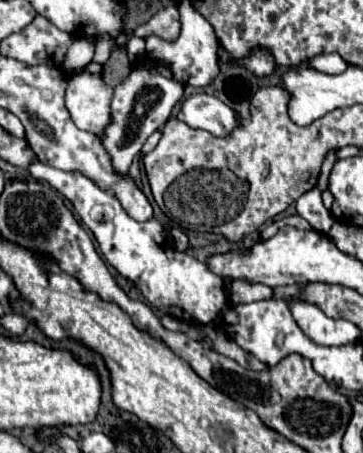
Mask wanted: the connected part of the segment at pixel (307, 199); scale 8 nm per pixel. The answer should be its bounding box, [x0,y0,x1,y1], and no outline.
[296,187,334,233]

